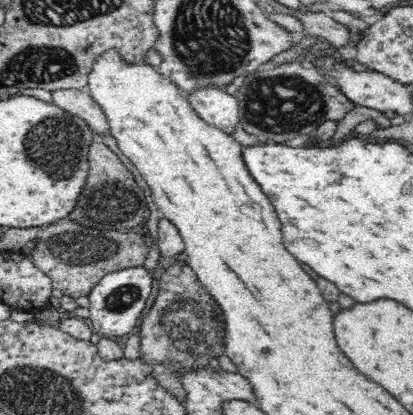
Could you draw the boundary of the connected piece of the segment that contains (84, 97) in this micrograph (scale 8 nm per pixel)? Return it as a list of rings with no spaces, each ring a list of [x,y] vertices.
[[[76,88],[56,89],[51,92],[53,103],[67,113],[83,118],[94,133],[109,133],[106,114],[87,90]]]

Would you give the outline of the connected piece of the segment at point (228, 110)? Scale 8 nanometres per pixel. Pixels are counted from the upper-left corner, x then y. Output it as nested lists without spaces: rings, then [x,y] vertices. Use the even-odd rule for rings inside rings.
[[[206,86],[189,92],[186,97],[200,118],[208,124],[232,134],[239,123],[239,106],[235,95],[226,93],[224,87]]]

